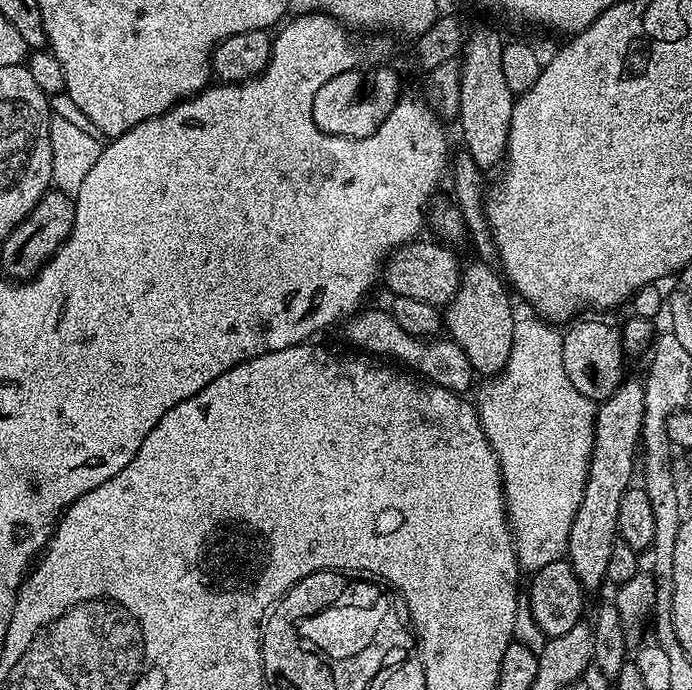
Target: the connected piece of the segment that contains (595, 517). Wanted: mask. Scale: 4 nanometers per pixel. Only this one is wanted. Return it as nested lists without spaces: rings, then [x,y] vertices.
[[[638,379],[617,383],[610,394],[596,410],[596,425],[592,439],[592,457],[588,463],[586,486],[582,490],[582,502],[578,502],[578,514],[574,514],[574,522],[570,526],[568,551],[566,559],[572,565],[578,582],[586,590],[596,588],[606,577],[606,565],[610,562],[610,550],[615,546],[618,533],[618,505],[622,502],[622,494],[633,483],[632,471],[638,468],[638,449],[641,447],[641,432],[644,416],[644,386]]]

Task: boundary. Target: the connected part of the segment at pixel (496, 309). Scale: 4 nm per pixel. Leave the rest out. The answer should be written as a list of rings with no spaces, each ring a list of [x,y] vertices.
[[[477,258],[472,262],[463,265],[458,290],[443,309],[442,324],[446,332],[448,328],[447,335],[470,360],[473,373],[480,378],[491,378],[500,373],[508,361],[518,316],[512,313],[513,297],[497,269]]]

